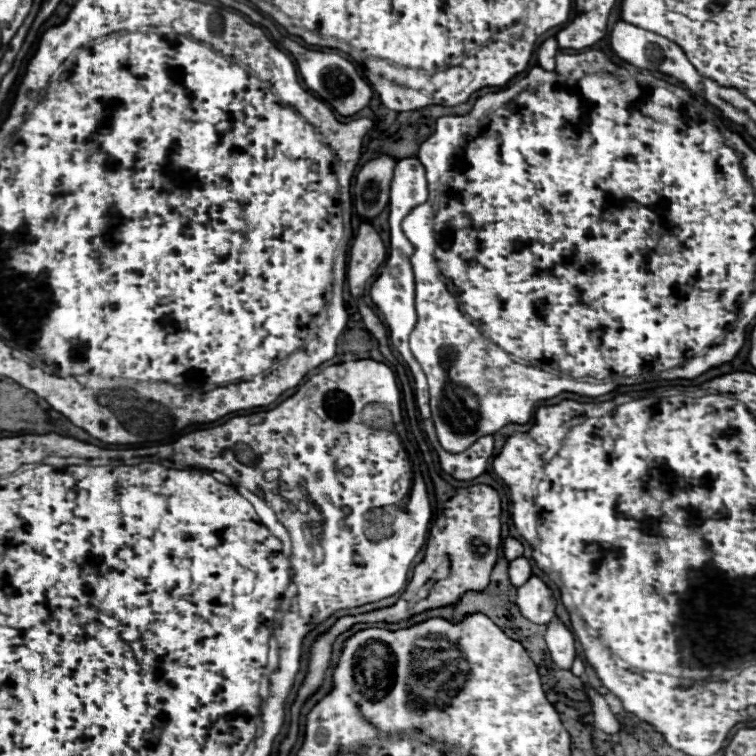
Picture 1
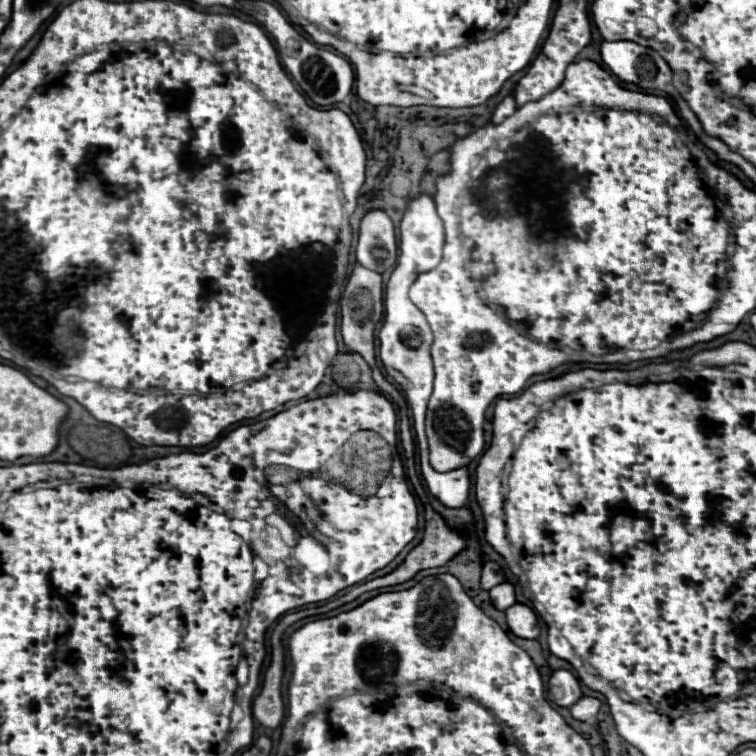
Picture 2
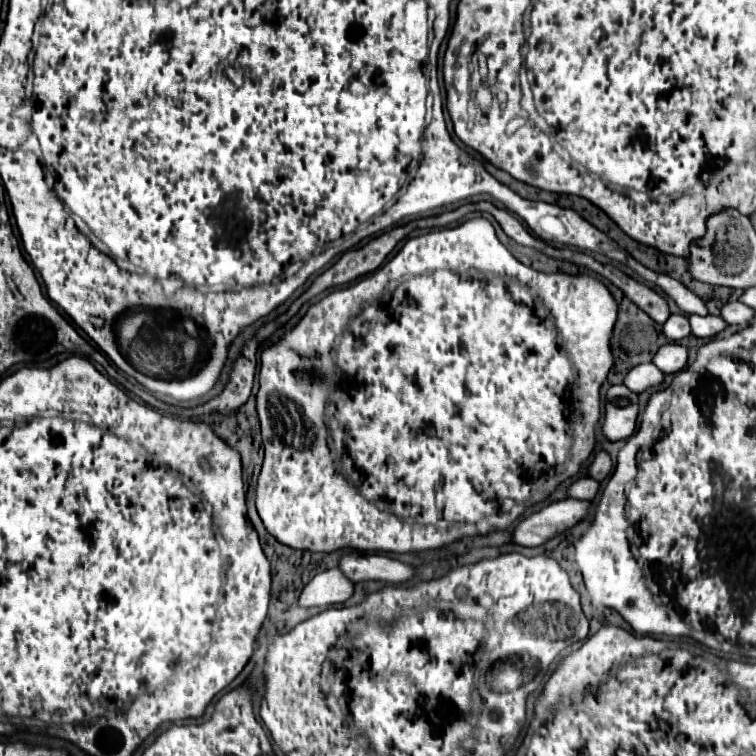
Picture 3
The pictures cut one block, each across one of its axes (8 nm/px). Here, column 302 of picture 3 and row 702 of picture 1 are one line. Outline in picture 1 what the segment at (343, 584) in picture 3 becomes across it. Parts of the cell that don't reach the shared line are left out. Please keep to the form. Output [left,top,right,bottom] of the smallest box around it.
[586,688,620,734]

